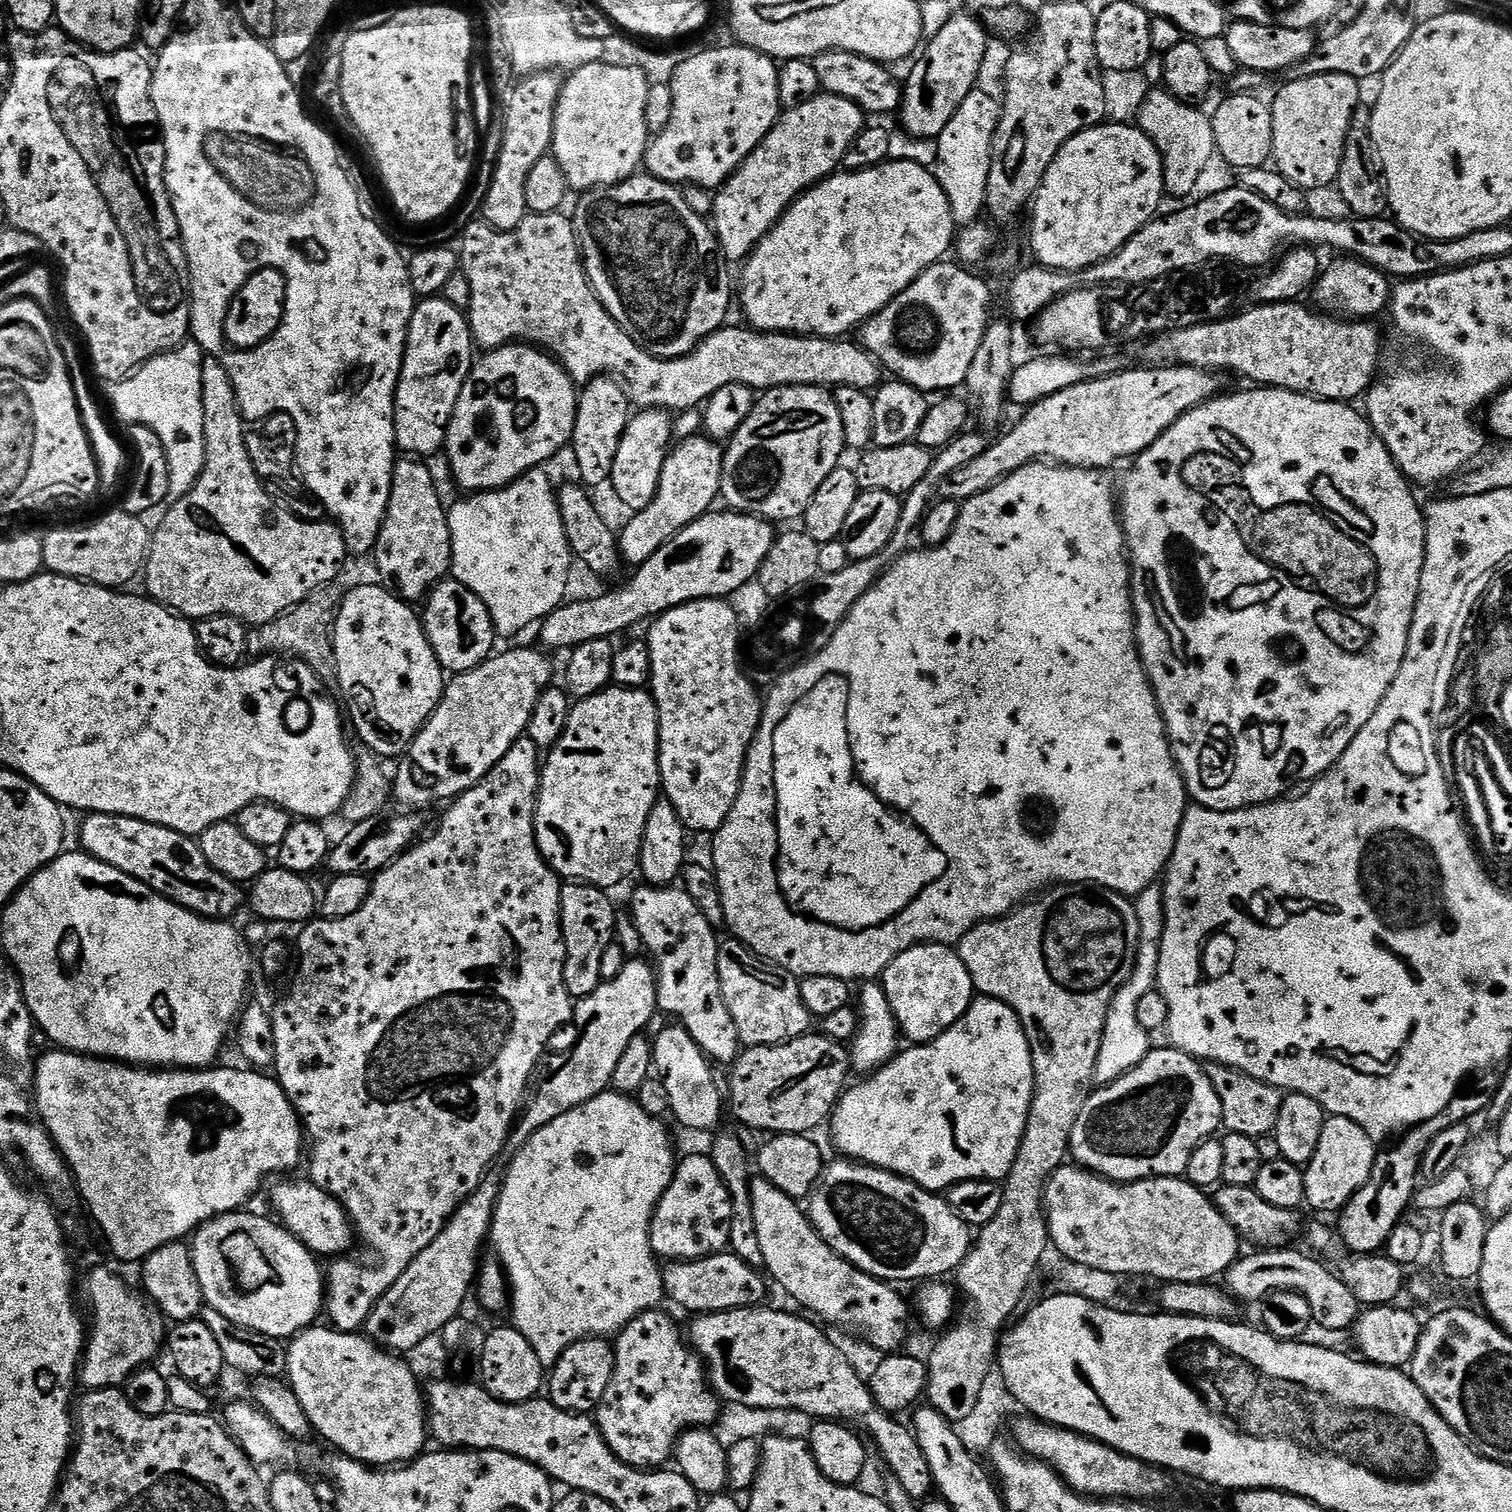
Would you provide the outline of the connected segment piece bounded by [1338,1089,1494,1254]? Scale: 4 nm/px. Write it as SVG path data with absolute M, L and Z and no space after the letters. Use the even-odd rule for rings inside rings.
M1484 1090L1480 1093L1457 1094L1447 1104L1441 1113L1427 1119L1426 1122L1416 1124L1409 1129L1397 1148L1388 1148L1377 1155L1373 1172L1369 1180L1356 1193L1349 1198L1349 1202L1338 1212L1340 1218L1340 1232L1338 1228L1338 1240L1349 1248L1352 1254L1376 1254L1387 1245L1390 1234L1405 1219L1404 1211L1410 1208L1416 1195L1418 1177L1422 1172L1424 1152L1443 1130L1456 1124L1467 1123L1472 1116L1487 1111L1492 1102L1493 1091ZM1408 1136L1408 1137L1407 1137Z

